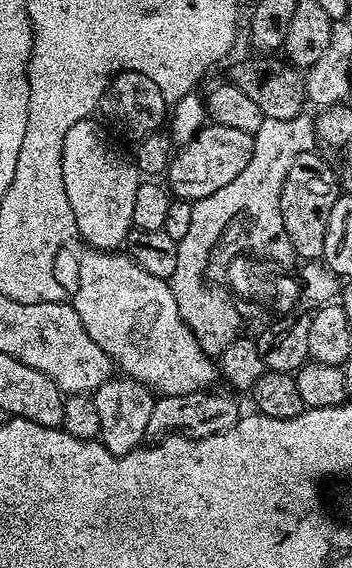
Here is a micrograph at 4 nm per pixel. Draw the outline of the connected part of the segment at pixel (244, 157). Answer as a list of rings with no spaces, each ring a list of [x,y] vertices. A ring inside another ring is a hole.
[[[216,122],[202,126],[190,141],[173,152],[164,172],[171,196],[175,200],[193,201],[216,193],[216,189],[230,184],[252,161],[253,148],[254,136],[244,133],[244,129],[232,129]]]

